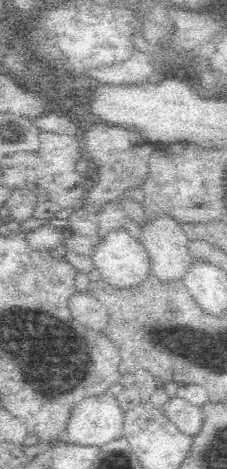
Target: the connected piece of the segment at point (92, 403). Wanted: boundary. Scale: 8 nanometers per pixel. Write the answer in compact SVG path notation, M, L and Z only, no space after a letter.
M101 394L93 398L83 398L71 412L67 438L73 444L83 446L103 446L117 440L123 430L123 410L117 398L111 394Z

